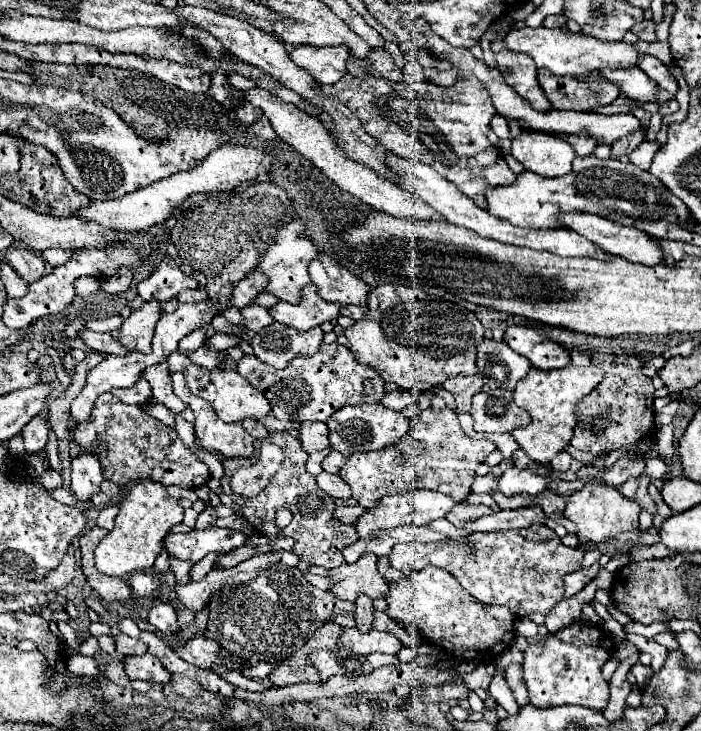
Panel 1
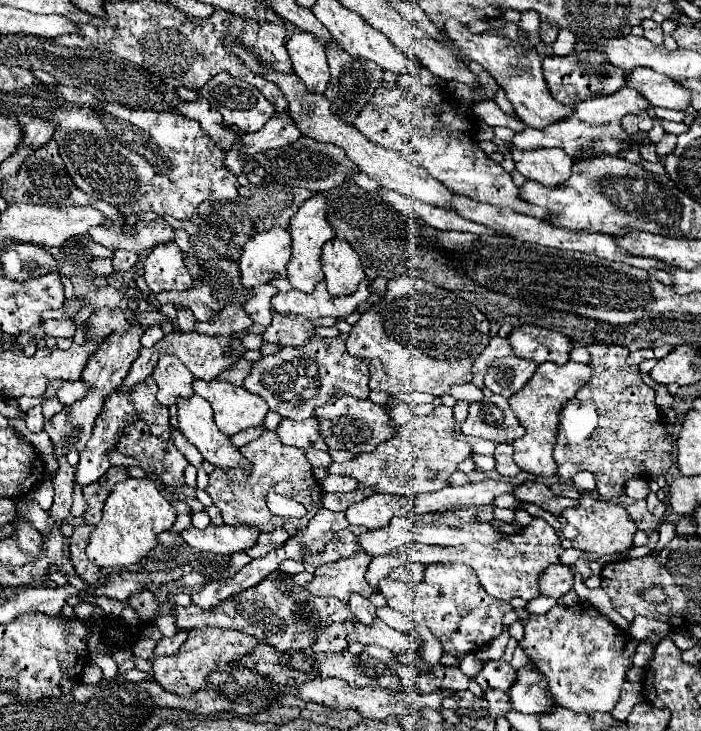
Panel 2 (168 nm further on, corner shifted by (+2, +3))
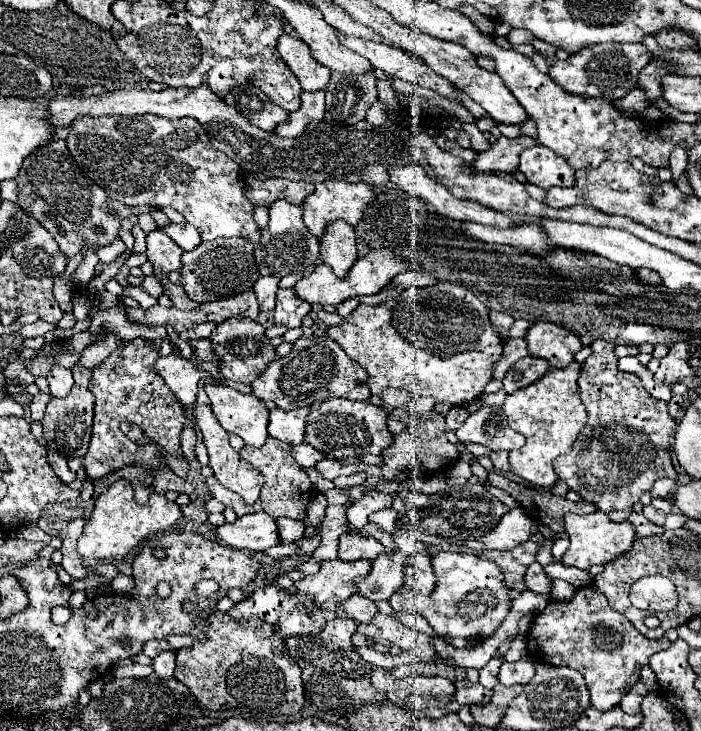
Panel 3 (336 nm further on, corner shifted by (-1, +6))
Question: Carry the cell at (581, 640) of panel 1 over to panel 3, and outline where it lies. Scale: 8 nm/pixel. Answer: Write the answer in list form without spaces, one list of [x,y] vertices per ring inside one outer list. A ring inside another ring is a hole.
[[[590,584],[578,588],[570,600],[548,602],[548,606],[536,614],[528,634],[528,650],[534,650],[534,660],[578,670],[586,678],[592,706],[602,712],[618,706],[626,694],[626,686],[632,688],[640,680],[640,670],[648,664],[650,656],[670,648],[670,644],[668,638],[648,640],[642,636],[630,620],[614,612],[606,596]]]

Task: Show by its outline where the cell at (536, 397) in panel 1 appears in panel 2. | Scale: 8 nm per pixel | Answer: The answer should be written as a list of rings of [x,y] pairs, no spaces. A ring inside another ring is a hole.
[[[569,361],[565,365],[555,365],[555,363],[543,363],[537,367],[535,375],[531,381],[511,395],[509,405],[521,425],[525,427],[525,435],[521,439],[515,439],[513,447],[513,459],[515,463],[529,473],[535,473],[539,477],[551,477],[555,473],[555,459],[553,459],[553,447],[555,447],[555,437],[557,437],[557,427],[559,427],[559,411],[563,405],[591,379],[591,367],[583,363]]]

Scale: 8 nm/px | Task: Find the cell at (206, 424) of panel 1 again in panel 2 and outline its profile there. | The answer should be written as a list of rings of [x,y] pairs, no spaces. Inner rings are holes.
[[[191,395],[187,399],[179,399],[177,403],[177,409],[179,409],[179,429],[181,433],[187,437],[187,441],[191,445],[195,445],[199,449],[199,453],[203,455],[205,461],[213,463],[215,467],[221,467],[221,469],[233,469],[233,467],[243,467],[245,471],[249,471],[247,467],[247,459],[241,455],[241,451],[231,443],[229,435],[223,435],[215,421],[213,421],[213,411],[211,411],[211,405],[197,397],[197,395]]]

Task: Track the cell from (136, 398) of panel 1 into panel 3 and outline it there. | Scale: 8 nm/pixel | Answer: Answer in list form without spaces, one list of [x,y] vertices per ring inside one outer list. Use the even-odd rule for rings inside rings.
[[[234,316],[226,322],[222,322],[214,332],[212,332],[212,342],[214,342],[214,352],[222,358],[222,366],[220,366],[220,374],[228,380],[234,382],[244,382],[244,384],[252,384],[260,372],[264,372],[274,360],[278,360],[280,356],[276,354],[276,346],[272,344],[270,338],[266,338],[266,328],[260,322],[254,322],[250,318],[242,318],[242,316]]]

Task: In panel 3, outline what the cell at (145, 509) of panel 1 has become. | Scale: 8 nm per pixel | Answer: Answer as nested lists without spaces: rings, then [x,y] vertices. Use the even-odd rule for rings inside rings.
[[[118,480],[96,498],[92,516],[88,518],[86,528],[78,538],[78,552],[82,558],[88,560],[110,560],[112,564],[120,562],[146,536],[174,526],[180,520],[180,516],[182,516],[180,506],[176,502],[168,502],[162,494],[150,494],[148,504],[136,504],[132,484],[126,480]]]

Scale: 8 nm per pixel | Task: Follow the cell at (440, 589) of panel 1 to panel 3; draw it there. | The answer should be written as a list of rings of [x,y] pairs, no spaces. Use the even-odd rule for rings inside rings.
[[[440,552],[432,558],[436,572],[436,588],[430,596],[410,592],[404,600],[404,610],[422,614],[440,636],[462,636],[470,640],[488,638],[506,618],[512,608],[510,588],[502,584],[502,572],[492,562],[478,554]]]

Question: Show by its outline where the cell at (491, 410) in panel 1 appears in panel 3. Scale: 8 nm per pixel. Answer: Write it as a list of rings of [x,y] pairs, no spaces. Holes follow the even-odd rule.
[[[482,406],[470,414],[468,420],[456,430],[456,438],[462,444],[480,444],[492,452],[522,448],[524,436],[508,428],[506,416],[498,406]]]

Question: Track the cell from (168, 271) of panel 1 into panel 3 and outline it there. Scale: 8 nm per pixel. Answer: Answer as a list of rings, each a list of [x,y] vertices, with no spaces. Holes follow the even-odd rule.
[[[154,230],[146,236],[146,254],[148,254],[148,260],[154,264],[154,274],[158,278],[174,270],[178,272],[182,268],[182,262],[180,262],[182,250],[162,230]]]

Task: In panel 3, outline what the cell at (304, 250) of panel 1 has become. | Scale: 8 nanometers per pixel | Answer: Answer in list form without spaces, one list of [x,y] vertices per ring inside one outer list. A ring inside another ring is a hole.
[[[326,180],[326,182],[318,182],[316,190],[304,200],[304,224],[310,228],[312,234],[316,234],[318,238],[322,238],[324,228],[334,222],[334,220],[346,220],[350,224],[356,224],[364,210],[368,208],[368,204],[376,198],[374,186],[366,184],[366,182],[342,182],[342,180]]]

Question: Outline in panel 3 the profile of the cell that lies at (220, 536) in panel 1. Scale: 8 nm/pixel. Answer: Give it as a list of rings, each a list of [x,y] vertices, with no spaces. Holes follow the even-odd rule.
[[[256,512],[238,518],[234,524],[224,524],[216,528],[216,538],[236,550],[262,552],[272,546],[280,546],[278,526],[266,512]]]

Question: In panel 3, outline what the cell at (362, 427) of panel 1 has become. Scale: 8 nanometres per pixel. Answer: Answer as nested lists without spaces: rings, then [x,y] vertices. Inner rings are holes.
[[[330,398],[322,404],[310,406],[306,420],[306,444],[314,446],[322,454],[332,454],[336,460],[360,458],[364,454],[382,454],[392,444],[392,434],[386,426],[388,414],[384,408],[370,402],[352,402],[346,398]]]

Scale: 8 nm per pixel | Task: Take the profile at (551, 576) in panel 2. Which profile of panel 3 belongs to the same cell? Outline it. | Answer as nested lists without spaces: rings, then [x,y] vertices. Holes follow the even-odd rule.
[[[538,562],[530,564],[530,568],[526,570],[524,580],[526,580],[526,588],[528,588],[530,592],[536,592],[536,594],[550,594],[550,588],[552,588],[550,578],[544,574],[544,570],[542,570],[542,566],[540,566]]]

